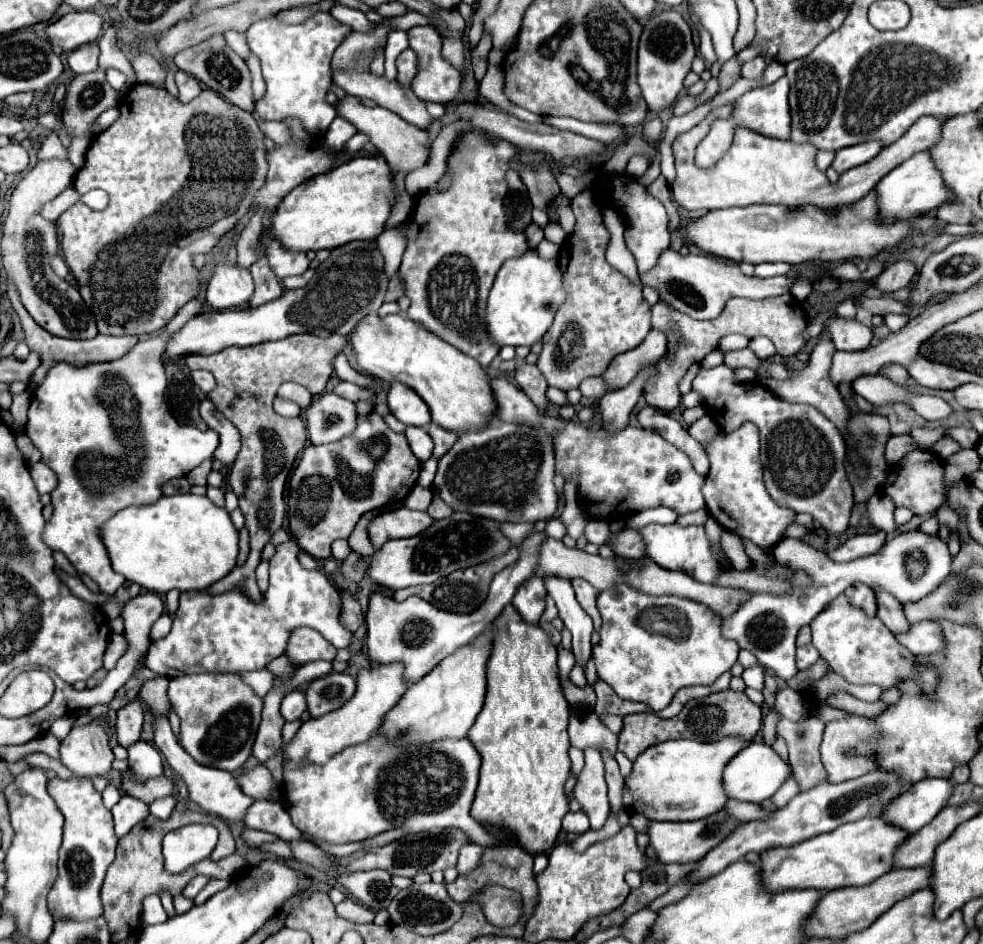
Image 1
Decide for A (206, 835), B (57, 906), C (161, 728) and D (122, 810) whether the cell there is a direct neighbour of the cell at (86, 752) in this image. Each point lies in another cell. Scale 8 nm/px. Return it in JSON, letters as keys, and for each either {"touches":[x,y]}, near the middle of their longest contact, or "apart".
{"A":"apart","B":{"touches":[82,777]},"C":"apart","D":"apart"}

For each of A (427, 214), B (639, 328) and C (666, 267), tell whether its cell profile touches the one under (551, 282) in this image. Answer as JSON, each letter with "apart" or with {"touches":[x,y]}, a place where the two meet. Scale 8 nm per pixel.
{"A":{"touches":[488,294]},"B":{"touches":[560,302]},"C":"apart"}

